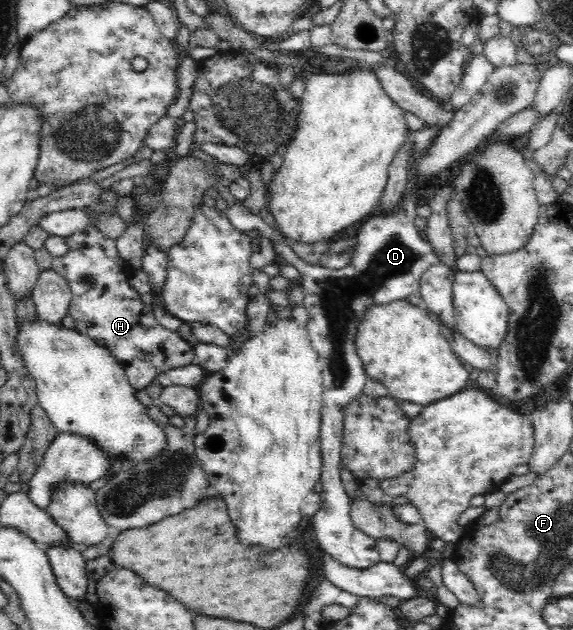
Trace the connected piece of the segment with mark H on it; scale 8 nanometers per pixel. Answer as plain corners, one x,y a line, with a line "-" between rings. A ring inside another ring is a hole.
91,227
85,233
75,233
71,236
65,237
65,242
67,242
67,246
69,246
69,251
65,256
61,256
61,258
54,258
53,266
51,269
55,271
57,274
60,274
67,282
68,286
71,289
71,300
70,300
70,315
75,319
75,328
83,334
86,334
89,338
92,338
100,347
105,347
109,349
109,352
117,362
122,366
123,371
125,371
127,380
130,382
130,385
135,388
135,390
143,390
147,388
147,386
151,386
151,384
155,383
156,378
167,372
171,369
178,369
179,367
187,366
194,363
194,345
189,343
187,339
182,338
175,331
171,331
165,327
162,327
157,323
155,317
153,317
153,313
148,309
147,298
139,294
128,282
129,282
129,270
128,264
121,258
119,255
119,251
117,251
117,247
115,246
115,241
113,239
107,238
97,227
-
85,278
93,278
92,283
85,283

